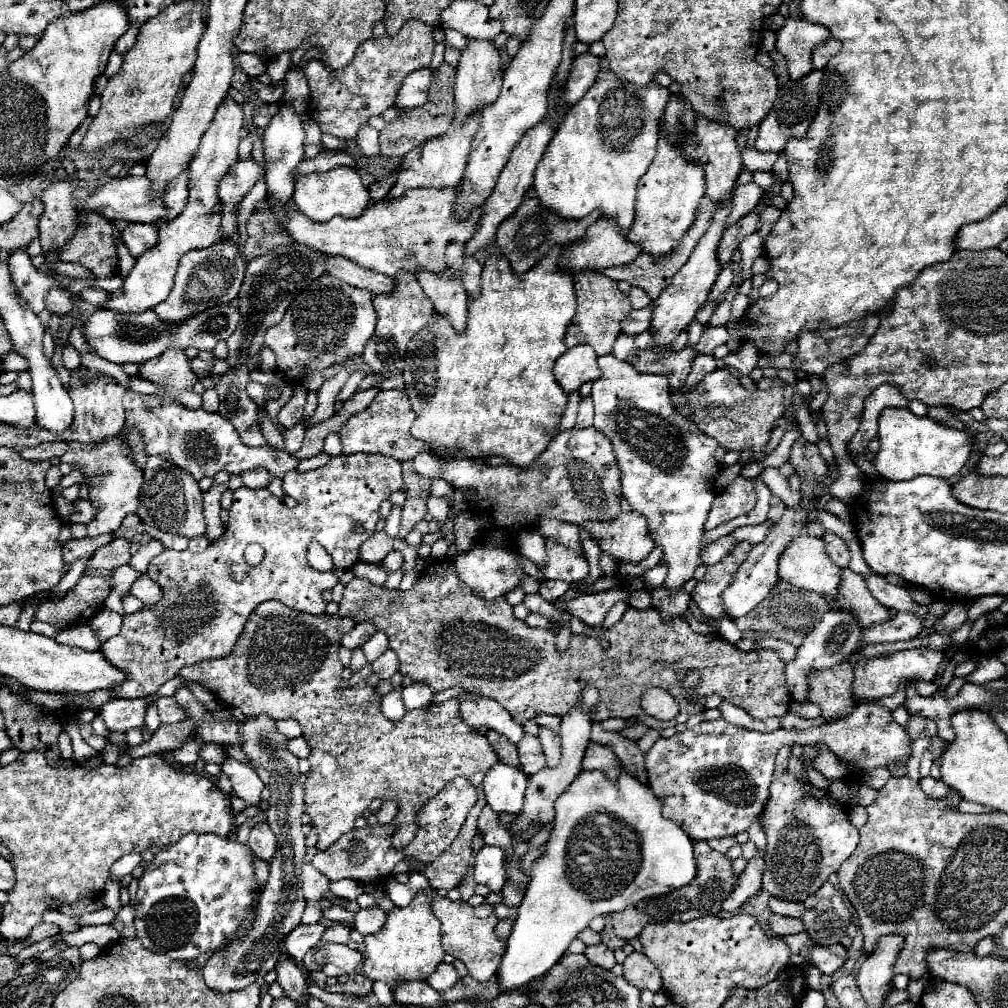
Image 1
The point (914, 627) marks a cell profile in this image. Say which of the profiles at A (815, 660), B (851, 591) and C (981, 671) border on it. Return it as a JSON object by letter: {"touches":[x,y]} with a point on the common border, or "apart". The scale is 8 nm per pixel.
{"A":{"touches":[860,635]},"B":{"touches":[876,623]},"C":"apart"}

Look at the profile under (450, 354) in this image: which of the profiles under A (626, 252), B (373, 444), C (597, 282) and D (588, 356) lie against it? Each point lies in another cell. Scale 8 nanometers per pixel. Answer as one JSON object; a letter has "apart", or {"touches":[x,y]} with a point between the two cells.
{"A":{"touches":[561,265]},"B":{"touches":[414,420]},"C":{"touches":[574,314]},"D":{"touches":[556,376]}}

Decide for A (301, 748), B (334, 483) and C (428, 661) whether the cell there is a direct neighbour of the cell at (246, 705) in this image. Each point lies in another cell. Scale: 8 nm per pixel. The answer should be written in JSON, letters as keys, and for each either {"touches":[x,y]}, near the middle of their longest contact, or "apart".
{"A":{"touches":[308,745]},"B":{"touches":[244,626]},"C":{"touches":[348,616]}}

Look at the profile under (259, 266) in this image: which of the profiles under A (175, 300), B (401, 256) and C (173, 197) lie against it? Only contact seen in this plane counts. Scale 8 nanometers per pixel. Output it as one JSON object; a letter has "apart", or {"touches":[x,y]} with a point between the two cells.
{"A":{"touches":[243,279]},"B":{"touches":[309,247]},"C":"apart"}

